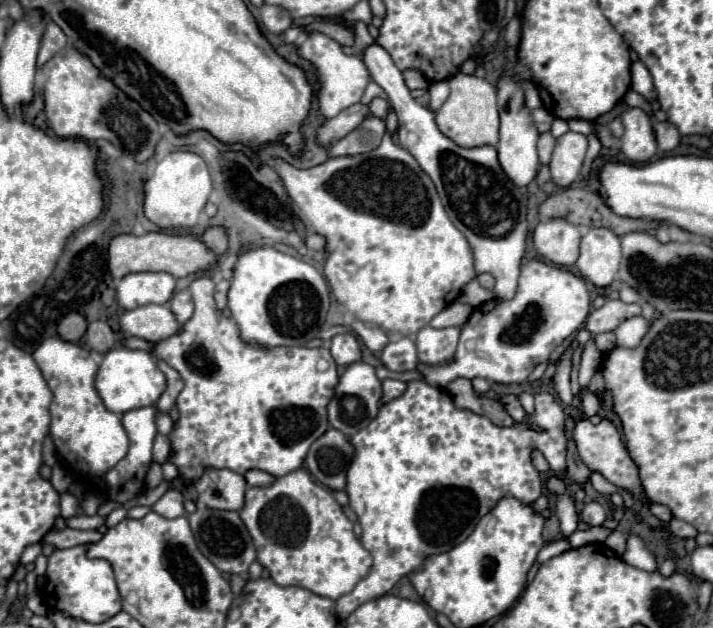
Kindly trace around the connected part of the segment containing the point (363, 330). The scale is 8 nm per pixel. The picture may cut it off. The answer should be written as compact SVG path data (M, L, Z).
M355 321L353 323L353 331L361 337L361 341L365 343L365 347L371 349L373 353L381 351L389 343L387 333L383 329L379 329L379 327L371 327L371 325L365 325L361 321Z

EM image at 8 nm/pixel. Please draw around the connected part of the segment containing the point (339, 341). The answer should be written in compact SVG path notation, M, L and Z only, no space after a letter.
M341 333L331 339L331 355L337 365L351 365L361 359L361 349L351 333Z

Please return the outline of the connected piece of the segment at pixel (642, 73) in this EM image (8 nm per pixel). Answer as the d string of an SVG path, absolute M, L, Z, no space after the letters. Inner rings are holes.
M633 61L631 65L631 89L637 91L639 95L643 95L647 101L655 99L655 87L653 87L653 79L647 71L647 67L641 61Z

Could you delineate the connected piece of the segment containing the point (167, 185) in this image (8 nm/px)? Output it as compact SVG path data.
M189 151L169 153L157 163L151 177L143 181L143 215L161 229L191 229L197 225L197 217L203 211L211 193L211 175L205 161Z

